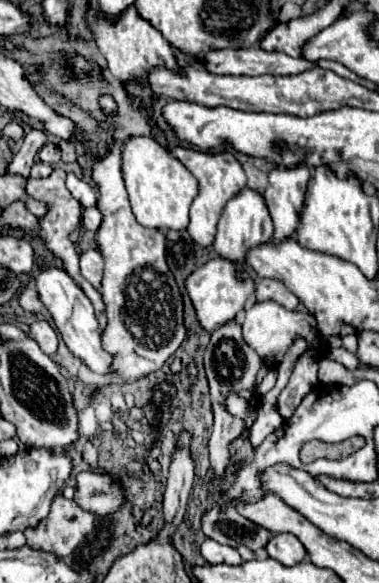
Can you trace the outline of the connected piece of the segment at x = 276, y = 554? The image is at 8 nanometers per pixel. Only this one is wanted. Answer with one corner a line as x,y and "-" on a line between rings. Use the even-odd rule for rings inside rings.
280,533
272,537
266,545
266,551
272,559
280,561
282,565
296,565
306,557
306,547
292,533

